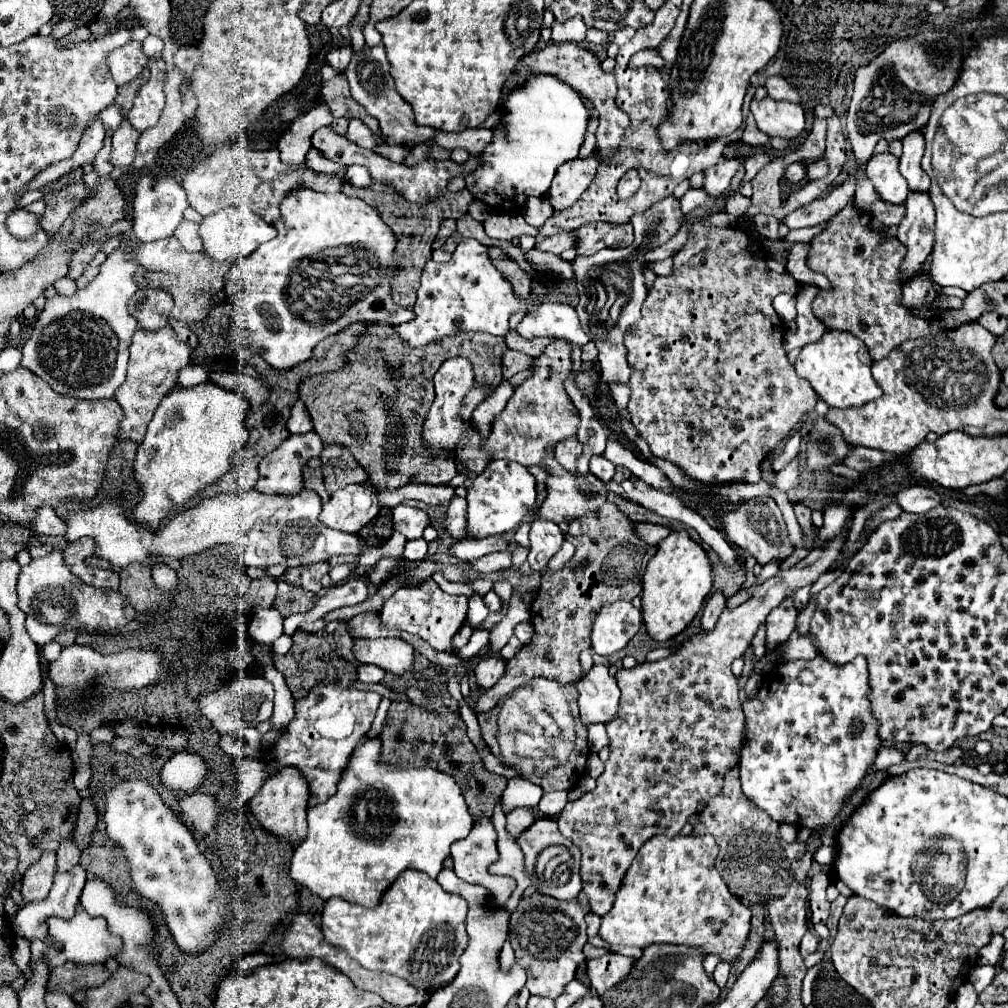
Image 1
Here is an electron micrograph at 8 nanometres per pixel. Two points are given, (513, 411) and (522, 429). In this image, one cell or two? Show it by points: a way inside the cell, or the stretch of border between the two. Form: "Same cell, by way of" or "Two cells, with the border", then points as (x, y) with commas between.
Same cell, by way of (518, 420)

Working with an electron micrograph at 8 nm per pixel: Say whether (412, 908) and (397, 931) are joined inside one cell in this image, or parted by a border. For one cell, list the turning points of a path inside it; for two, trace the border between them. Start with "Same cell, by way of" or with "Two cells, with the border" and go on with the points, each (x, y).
Same cell, by way of (406, 920)

